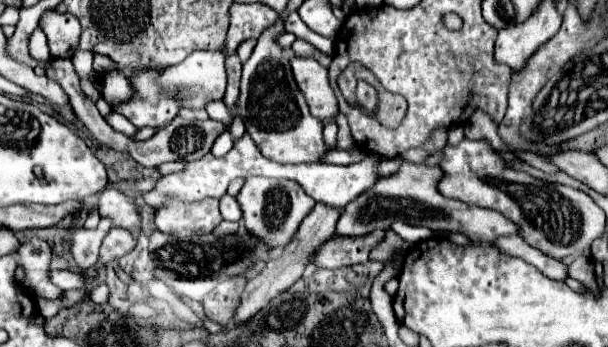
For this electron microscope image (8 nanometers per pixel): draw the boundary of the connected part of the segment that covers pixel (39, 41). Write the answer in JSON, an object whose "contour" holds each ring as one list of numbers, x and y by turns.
{"contour":[[38,27,32,37,30,37,30,53,32,57,44,61,50,57,50,49,48,49,48,39,46,39,46,33]]}

